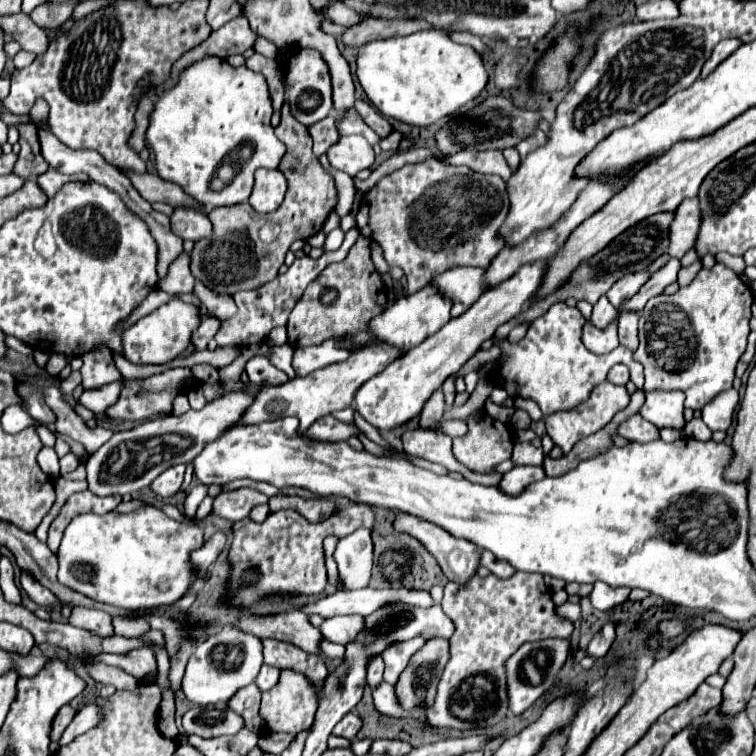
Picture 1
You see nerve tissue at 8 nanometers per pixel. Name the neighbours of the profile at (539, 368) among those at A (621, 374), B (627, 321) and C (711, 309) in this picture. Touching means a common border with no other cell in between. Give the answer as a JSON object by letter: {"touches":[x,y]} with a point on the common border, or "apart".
{"A":{"touches":[620,363]},"B":{"touches":[627,347]},"C":{"touches":[642,369]}}

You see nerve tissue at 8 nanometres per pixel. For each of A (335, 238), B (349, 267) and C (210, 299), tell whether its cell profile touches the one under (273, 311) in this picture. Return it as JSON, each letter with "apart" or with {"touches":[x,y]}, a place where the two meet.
{"A":{"touches":[339,246]},"B":{"touches":[318,275]},"C":{"touches":[236,309]}}

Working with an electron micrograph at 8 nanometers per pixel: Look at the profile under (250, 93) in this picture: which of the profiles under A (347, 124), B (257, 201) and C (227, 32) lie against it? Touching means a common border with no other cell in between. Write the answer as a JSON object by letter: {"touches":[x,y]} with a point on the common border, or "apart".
{"A":"apart","B":{"touches":[254,179]},"C":{"touches":[189,64]}}

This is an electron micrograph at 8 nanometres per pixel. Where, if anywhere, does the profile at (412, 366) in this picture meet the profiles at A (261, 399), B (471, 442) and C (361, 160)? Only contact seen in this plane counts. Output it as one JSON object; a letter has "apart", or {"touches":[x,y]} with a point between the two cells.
{"A":{"touches":[375,375]},"B":"apart","C":"apart"}

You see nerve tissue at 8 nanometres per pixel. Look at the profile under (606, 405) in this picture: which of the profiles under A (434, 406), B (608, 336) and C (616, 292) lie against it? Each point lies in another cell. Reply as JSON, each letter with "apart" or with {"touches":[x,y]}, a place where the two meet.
{"A":"apart","B":"apart","C":"apart"}

